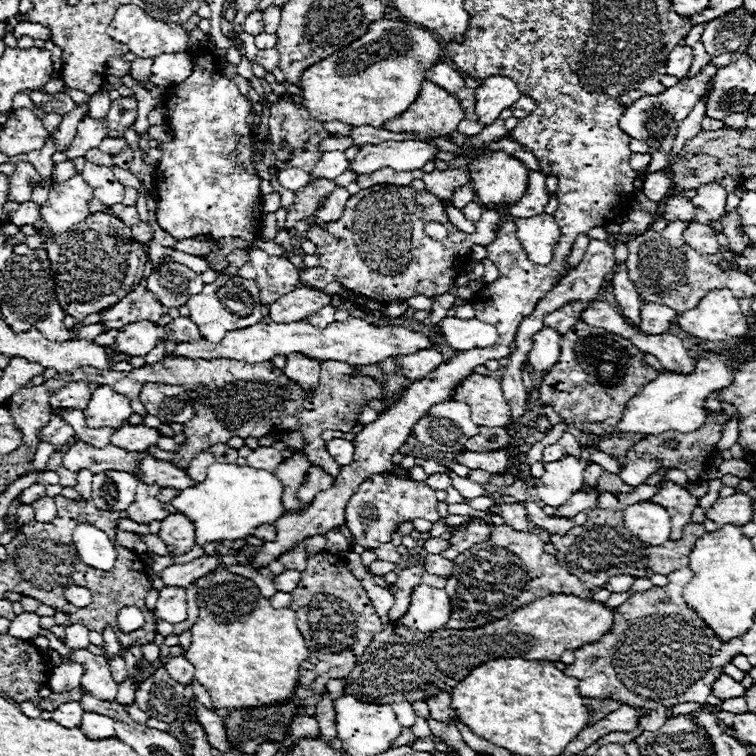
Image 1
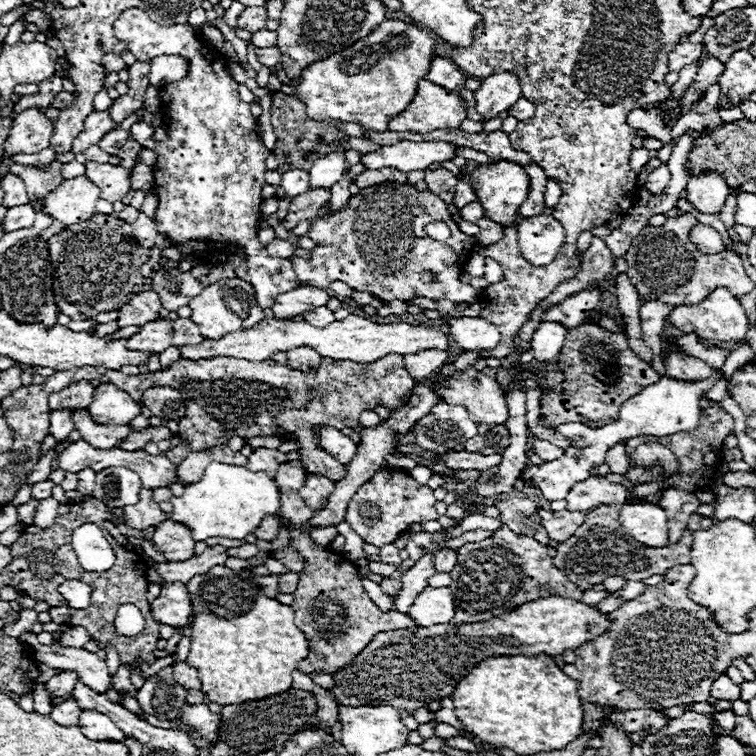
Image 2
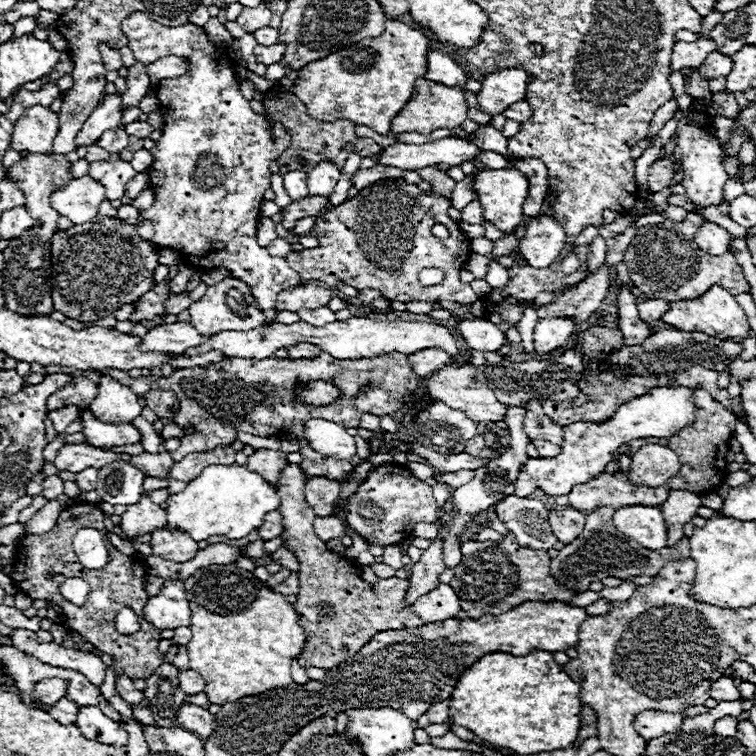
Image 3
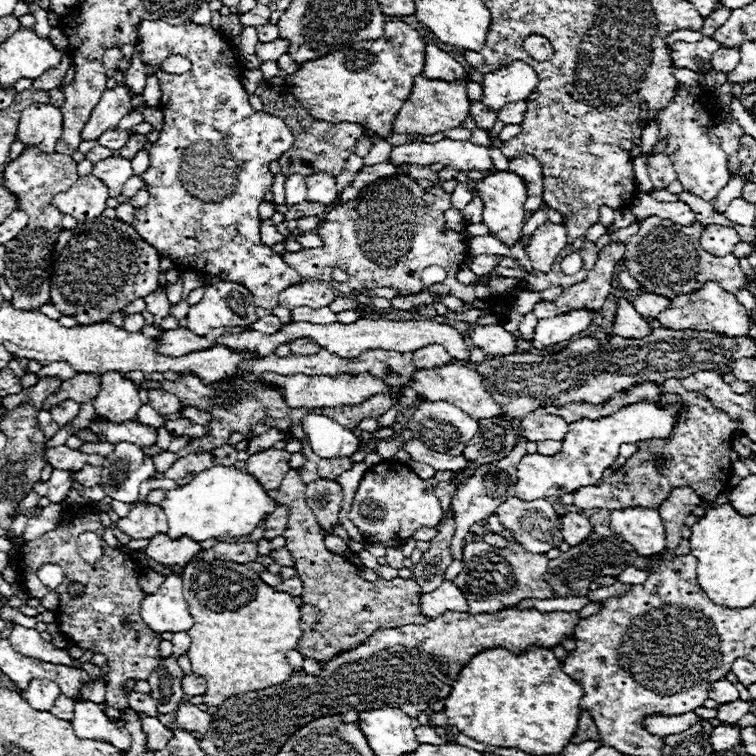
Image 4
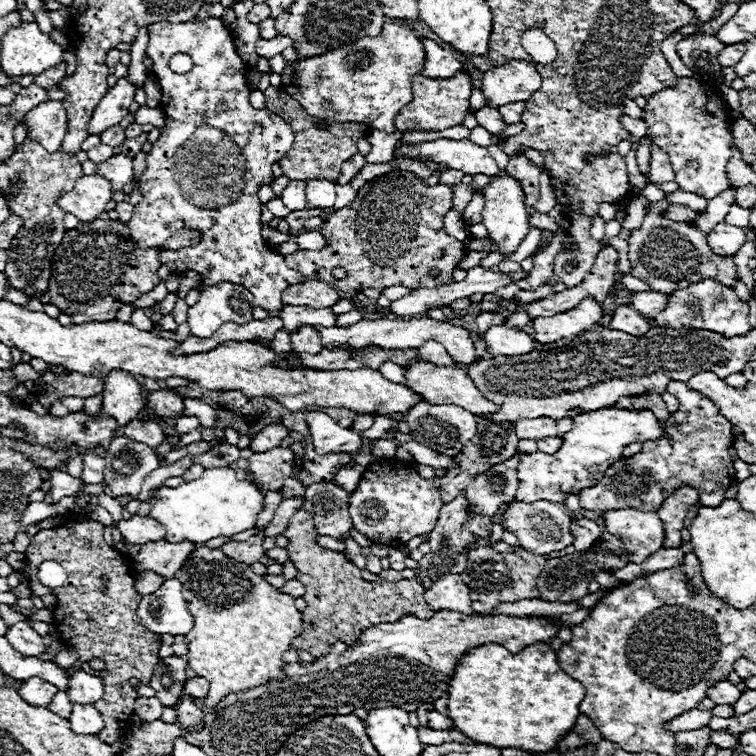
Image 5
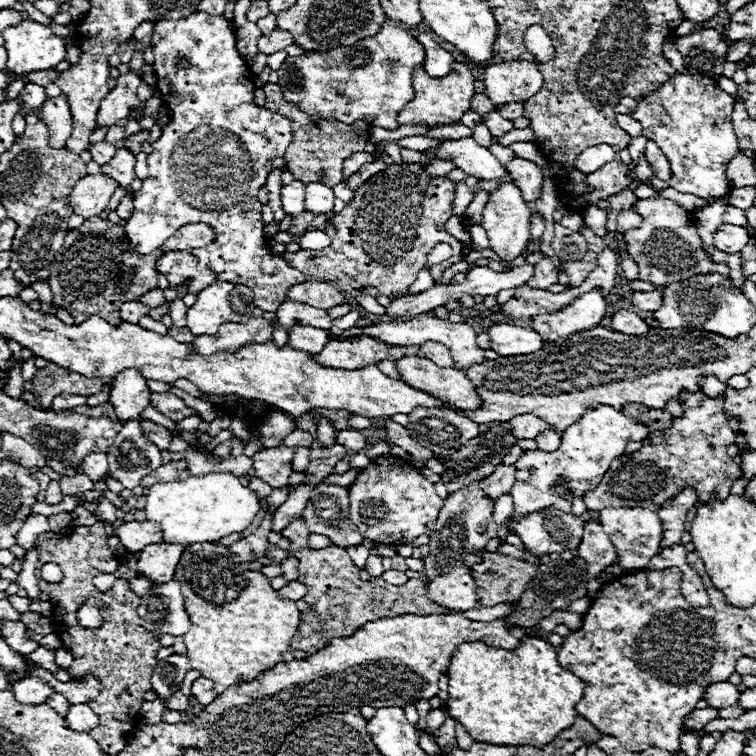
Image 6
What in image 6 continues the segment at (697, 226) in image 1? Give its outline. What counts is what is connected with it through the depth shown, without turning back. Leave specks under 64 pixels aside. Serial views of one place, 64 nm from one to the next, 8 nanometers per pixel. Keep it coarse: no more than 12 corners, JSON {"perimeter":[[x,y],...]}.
{"perimeter":[[722,224],[714,246],[722,252],[740,252],[750,236],[744,226]]}

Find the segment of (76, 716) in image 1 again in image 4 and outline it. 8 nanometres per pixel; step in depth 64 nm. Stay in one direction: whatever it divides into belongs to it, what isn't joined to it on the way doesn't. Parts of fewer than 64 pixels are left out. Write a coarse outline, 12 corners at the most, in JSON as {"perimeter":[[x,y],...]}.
{"perimeter":[[60,694],[50,708],[54,716],[72,720],[74,700]]}

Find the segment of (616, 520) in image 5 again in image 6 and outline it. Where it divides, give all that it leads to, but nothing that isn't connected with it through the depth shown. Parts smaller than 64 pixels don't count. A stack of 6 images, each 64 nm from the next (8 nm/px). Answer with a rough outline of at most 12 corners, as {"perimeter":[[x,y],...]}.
{"perimeter":[[604,508],[598,522],[622,568],[658,554],[662,522],[648,508]]}

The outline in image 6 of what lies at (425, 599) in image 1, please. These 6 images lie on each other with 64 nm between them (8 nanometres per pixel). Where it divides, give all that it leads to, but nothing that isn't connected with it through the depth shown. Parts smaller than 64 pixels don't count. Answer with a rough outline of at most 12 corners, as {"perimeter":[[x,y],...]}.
{"perimeter":[[452,568],[428,582],[428,596],[456,612],[476,606],[474,570]]}

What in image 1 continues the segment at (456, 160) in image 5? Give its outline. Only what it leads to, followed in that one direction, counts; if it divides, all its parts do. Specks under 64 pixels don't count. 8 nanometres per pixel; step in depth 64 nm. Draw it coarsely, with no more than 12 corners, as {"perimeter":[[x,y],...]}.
{"perimeter":[[426,142],[366,144],[350,162],[356,174],[412,172],[434,160]]}

